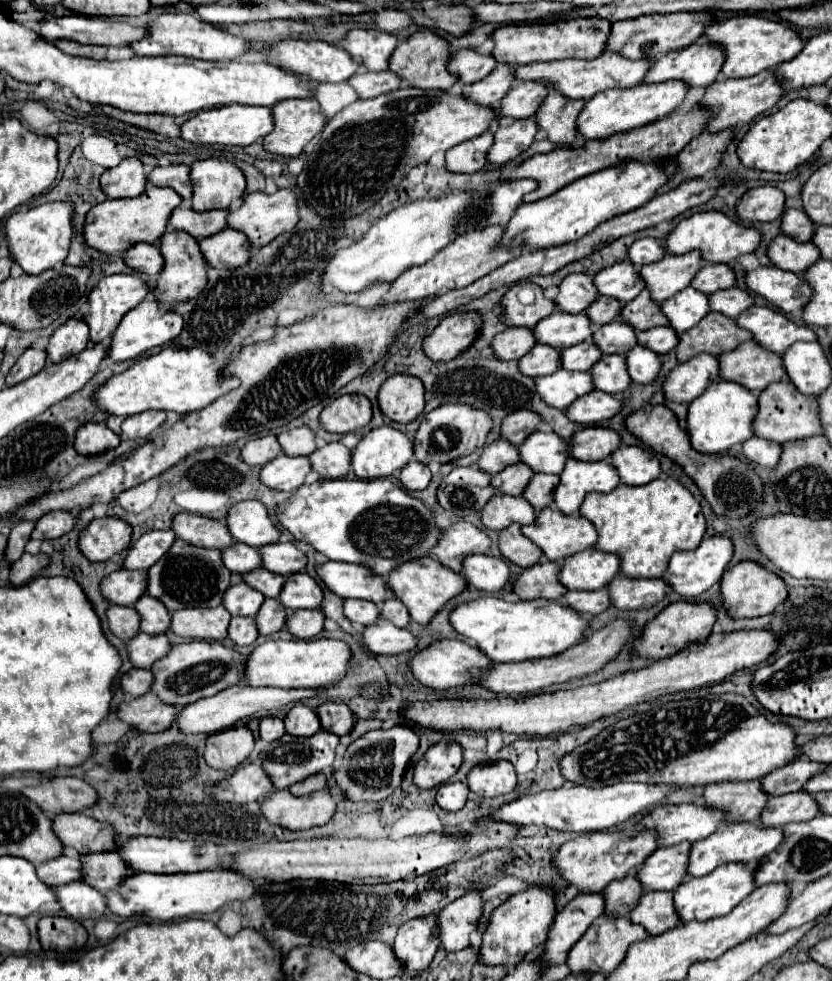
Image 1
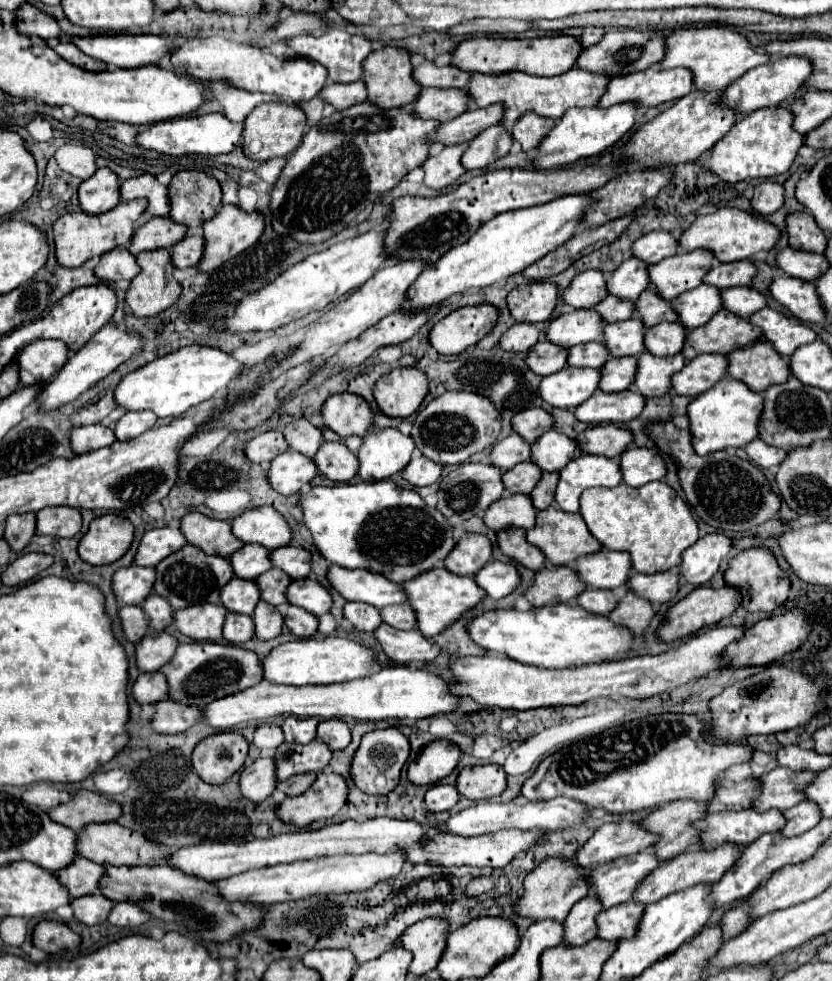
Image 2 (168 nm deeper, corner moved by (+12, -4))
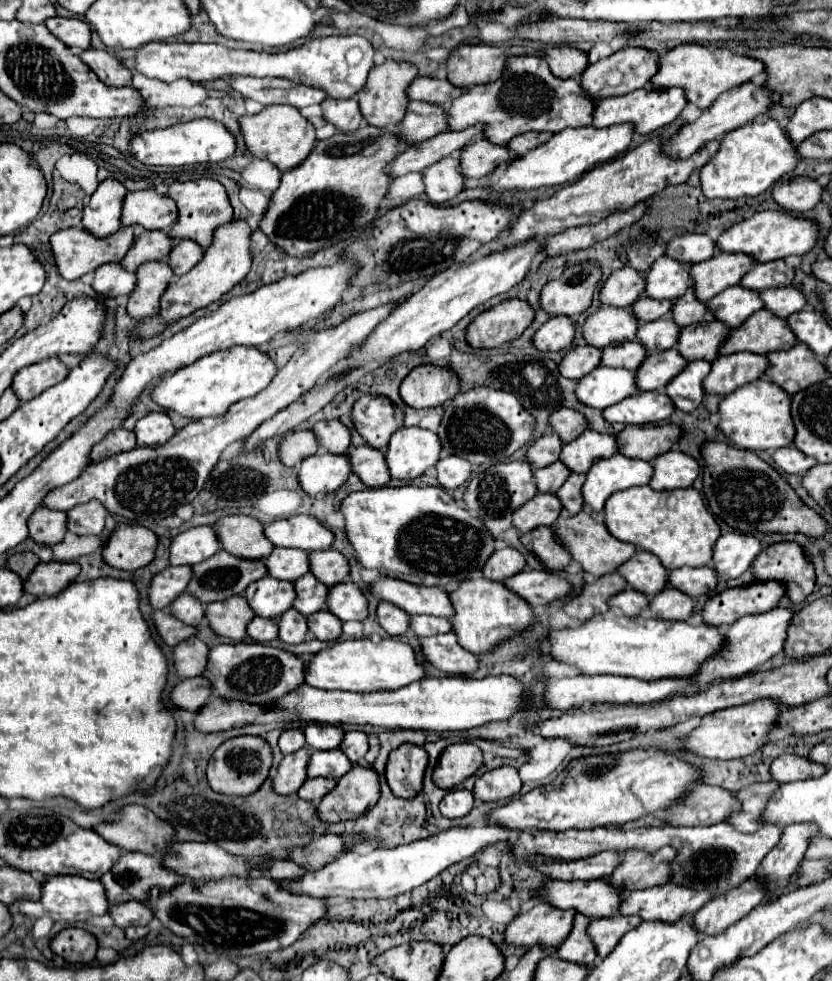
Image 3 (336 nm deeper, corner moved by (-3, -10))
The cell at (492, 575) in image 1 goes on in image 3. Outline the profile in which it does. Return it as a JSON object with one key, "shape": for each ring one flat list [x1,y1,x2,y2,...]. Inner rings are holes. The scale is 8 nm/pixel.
{"shape":[[524,569,508,579,502,581,510,591,520,595,530,607,540,607,548,605,554,599,562,599,570,593,570,585,548,571,534,571,534,569]]}

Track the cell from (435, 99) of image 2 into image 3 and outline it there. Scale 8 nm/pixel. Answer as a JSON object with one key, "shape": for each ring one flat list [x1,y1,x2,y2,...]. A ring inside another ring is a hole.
{"shape":[[410,101,398,135,406,143,420,143,442,131,448,131,448,127,444,127,442,107,436,107,436,103]]}

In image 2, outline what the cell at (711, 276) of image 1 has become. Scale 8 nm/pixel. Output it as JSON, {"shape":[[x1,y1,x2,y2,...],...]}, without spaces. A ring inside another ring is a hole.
{"shape":[[749,259,737,261,737,263,717,263,705,275,705,283,715,285,719,289,729,289,737,285,749,285,755,275,757,275,757,269]]}

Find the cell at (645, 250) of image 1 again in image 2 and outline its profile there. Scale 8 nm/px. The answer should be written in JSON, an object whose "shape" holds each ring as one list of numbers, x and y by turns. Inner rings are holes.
{"shape":[[651,231,633,243,633,255,649,265,679,253,679,241,667,231]]}

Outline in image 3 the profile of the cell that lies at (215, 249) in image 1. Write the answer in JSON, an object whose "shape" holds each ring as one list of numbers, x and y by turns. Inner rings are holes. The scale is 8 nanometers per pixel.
{"shape":[[178,241,170,253,170,267,174,271,174,275,184,275,188,273,192,267,196,267,204,257,204,249,198,243,192,241]]}

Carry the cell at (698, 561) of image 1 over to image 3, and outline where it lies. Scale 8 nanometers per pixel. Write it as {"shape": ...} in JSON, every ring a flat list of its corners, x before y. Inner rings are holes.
{"shape":[[736,531,720,535,720,539,712,549,712,563,716,575,726,579,740,577,746,569,750,569,760,549,762,549,760,541,752,535,744,535]]}

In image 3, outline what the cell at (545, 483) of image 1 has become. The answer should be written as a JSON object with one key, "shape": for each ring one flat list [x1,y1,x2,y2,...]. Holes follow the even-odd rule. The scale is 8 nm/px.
{"shape":[[572,473,566,483,560,487,560,491,556,493,562,501,562,507,570,513,570,515,576,515,580,509,582,509,582,495,580,495,580,489,582,489,582,483,584,483,586,475,576,475]]}

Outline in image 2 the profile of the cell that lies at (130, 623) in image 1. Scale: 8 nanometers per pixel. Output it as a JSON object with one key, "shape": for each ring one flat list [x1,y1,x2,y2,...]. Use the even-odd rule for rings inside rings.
{"shape":[[125,605,125,607,119,609,119,617,121,617,123,631,125,631,125,635,127,635,129,641,137,643,137,641,141,641,147,635,149,621,147,621,147,617,145,617,145,613,143,613,141,607,137,607,137,605]]}

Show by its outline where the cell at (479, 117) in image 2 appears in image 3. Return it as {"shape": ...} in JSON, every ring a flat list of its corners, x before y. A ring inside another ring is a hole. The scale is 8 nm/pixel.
{"shape":[[468,127,464,131,446,131,422,143,416,143,390,163,390,175,400,177,410,171,422,171,428,165,440,161,442,157,450,157,462,151,468,143,478,139,482,133,484,127]]}

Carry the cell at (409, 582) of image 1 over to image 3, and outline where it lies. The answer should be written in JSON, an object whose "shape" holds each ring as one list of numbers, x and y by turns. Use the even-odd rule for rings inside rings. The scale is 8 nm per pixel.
{"shape":[[484,577,462,579,458,583,458,589,450,593,450,599,454,607,454,615,450,619,452,633,456,635,460,647,472,651,474,655,490,651,498,641,512,637,534,621,532,609,528,607,528,603,524,603,524,599,508,591,508,587,504,587,502,583]]}

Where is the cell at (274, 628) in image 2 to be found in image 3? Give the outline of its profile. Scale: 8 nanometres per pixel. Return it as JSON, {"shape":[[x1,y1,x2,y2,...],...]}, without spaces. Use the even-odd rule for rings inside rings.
{"shape":[[290,609,284,615,280,615,278,627,280,627,278,639,284,643,296,645,296,643,302,643,306,639,306,631,308,631,306,617,300,615,296,609]]}

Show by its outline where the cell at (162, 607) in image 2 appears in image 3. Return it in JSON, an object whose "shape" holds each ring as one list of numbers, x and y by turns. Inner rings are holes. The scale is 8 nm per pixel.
{"shape":[[182,593,172,605,170,605,170,613,180,619,182,623,188,625,198,625,204,617,204,605,200,609,200,601,188,593],[202,611,202,613,200,613]]}

